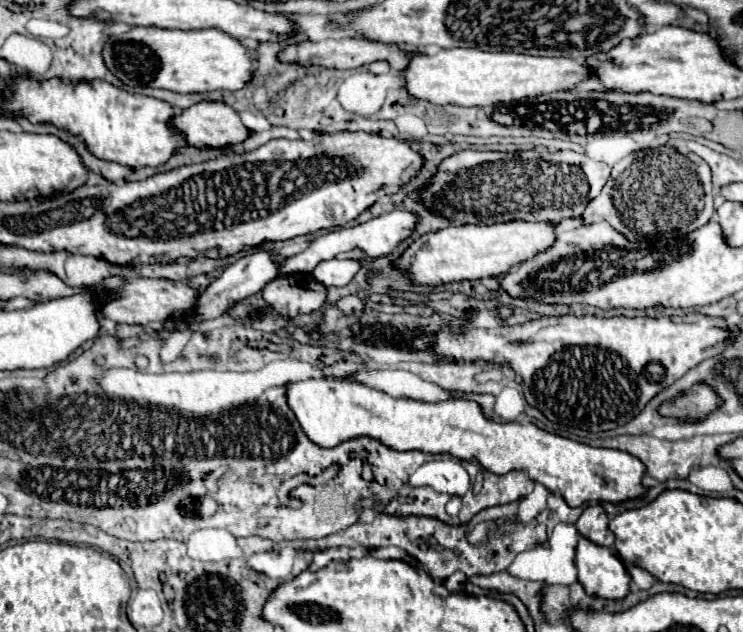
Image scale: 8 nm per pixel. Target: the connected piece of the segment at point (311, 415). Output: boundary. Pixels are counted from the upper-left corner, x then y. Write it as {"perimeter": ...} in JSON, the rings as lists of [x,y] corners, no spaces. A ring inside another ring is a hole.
{"perimeter":[[[326,378],[292,382],[286,394],[288,394],[288,406],[296,414],[306,436],[324,448],[334,448],[350,438],[370,436],[394,450],[420,450],[420,452],[432,452],[432,454],[448,452],[460,460],[476,458],[486,470],[494,474],[506,474],[510,470],[524,470],[534,482],[540,482],[554,494],[560,494],[568,502],[568,506],[582,506],[586,502],[620,504],[626,500],[642,498],[648,490],[642,482],[642,478],[646,476],[644,464],[638,458],[632,458],[632,454],[624,454],[622,450],[610,450],[610,448],[592,448],[588,444],[580,444],[580,442],[556,436],[556,434],[548,434],[546,430],[540,430],[534,424],[492,422],[484,418],[478,404],[464,400],[464,398],[430,404],[430,402],[394,398],[382,390],[374,390],[358,382],[326,380]]]}

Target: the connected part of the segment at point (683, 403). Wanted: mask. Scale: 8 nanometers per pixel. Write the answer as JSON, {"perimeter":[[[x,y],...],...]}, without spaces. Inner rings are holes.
{"perimeter":[[[694,386],[688,394],[684,394],[682,398],[674,400],[674,404],[662,404],[660,406],[660,414],[662,416],[672,416],[672,418],[680,418],[680,416],[690,416],[694,420],[704,418],[708,412],[712,412],[716,406],[720,404],[718,396],[712,392],[712,388],[708,386]]]}

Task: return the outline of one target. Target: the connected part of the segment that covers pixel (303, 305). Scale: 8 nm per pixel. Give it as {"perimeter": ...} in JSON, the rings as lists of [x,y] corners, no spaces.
{"perimeter":[[[310,274],[278,276],[262,290],[262,298],[284,318],[320,310],[326,300],[326,288]]]}

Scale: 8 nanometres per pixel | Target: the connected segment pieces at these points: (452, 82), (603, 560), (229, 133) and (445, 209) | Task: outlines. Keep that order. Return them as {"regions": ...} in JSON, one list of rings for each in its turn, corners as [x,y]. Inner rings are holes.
{"regions":[[[[476,48],[440,50],[434,56],[414,56],[402,72],[408,94],[434,104],[458,106],[490,106],[508,100],[536,98],[560,90],[572,90],[580,82],[594,76],[586,62],[574,58],[542,58],[516,52],[482,52]]],[[[580,538],[576,548],[576,568],[578,582],[590,596],[622,600],[630,592],[632,578],[626,564],[612,548],[596,546],[594,542]]],[[[202,100],[192,104],[188,110],[182,110],[170,120],[170,126],[184,136],[186,144],[196,148],[226,148],[230,144],[240,144],[248,136],[248,128],[240,122],[238,112],[234,112],[224,102],[212,102],[212,100]]],[[[460,150],[444,158],[428,184],[418,188],[418,198],[434,216],[458,224],[492,224],[492,222],[552,222],[558,226],[566,218],[582,218],[584,206],[600,194],[610,178],[610,166],[594,162],[584,154],[562,150],[520,150],[520,152],[474,152]]]]}

